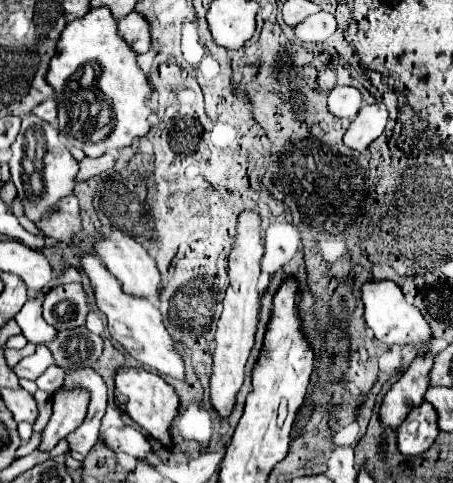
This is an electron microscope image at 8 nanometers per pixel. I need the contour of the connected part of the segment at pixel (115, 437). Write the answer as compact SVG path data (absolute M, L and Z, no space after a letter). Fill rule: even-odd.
M110 428L100 436L114 452L124 452L136 460L144 460L148 464L158 464L160 460L148 460L148 454L152 452L152 446L148 442L148 438L134 430L134 428Z

